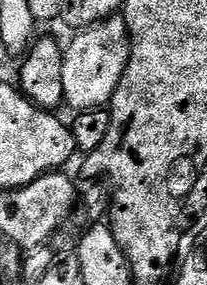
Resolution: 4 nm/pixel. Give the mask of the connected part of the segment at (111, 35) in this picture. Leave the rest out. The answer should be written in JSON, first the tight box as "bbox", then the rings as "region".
{"bbox":[64,17,130,112],"region":[[[111,17],[102,23],[79,30],[65,48],[64,61],[64,103],[75,112],[91,111],[93,107],[106,107],[116,93],[124,77],[124,69],[130,60],[130,31],[122,17]]]}

